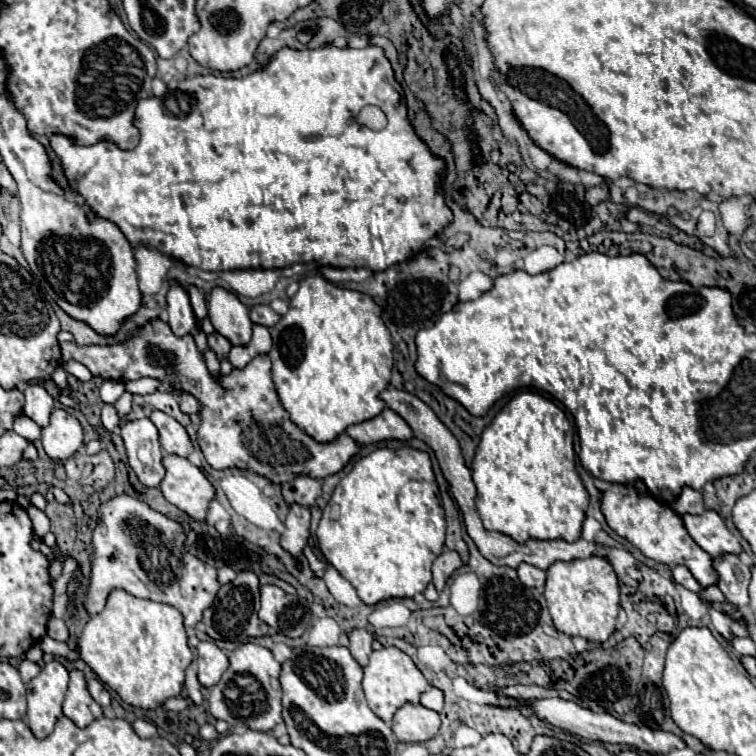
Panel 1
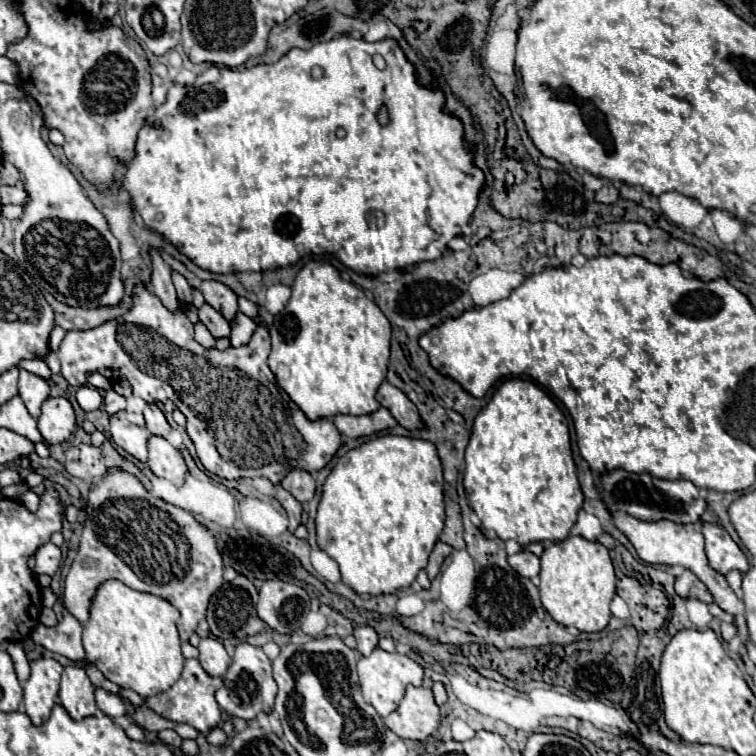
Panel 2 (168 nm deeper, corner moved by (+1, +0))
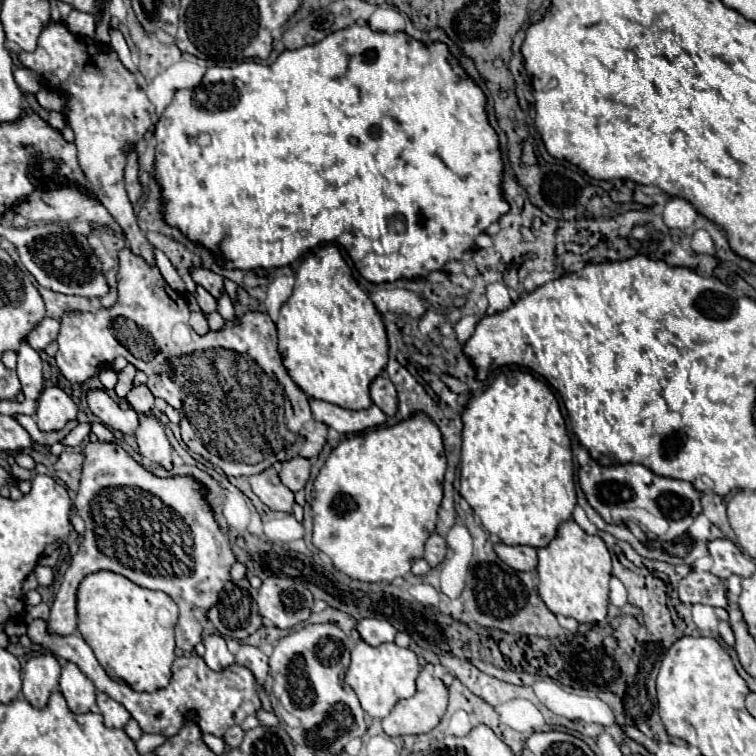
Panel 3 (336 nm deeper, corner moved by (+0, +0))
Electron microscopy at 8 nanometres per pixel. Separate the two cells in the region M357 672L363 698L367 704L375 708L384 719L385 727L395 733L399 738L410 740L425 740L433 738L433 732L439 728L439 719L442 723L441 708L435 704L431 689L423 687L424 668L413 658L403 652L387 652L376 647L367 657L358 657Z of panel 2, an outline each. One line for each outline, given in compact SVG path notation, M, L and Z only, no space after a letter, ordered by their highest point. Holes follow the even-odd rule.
M376 647L367 657L358 657L357 672L363 698L382 719L394 712L408 686L423 687L424 668L403 652L387 652Z
M410 685L398 707L384 718L384 724L399 738L431 740L433 732L439 728L439 719L442 723L440 711L431 689Z

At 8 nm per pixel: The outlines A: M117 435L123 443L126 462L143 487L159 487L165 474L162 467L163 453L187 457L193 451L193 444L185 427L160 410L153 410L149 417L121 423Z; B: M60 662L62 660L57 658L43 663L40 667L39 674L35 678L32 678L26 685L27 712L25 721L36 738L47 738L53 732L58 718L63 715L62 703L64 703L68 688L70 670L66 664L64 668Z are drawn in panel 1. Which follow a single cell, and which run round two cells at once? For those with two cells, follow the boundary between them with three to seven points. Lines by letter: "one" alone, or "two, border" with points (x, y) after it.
A: two, border (149, 417), (157, 430), (157, 439), (163, 452)
B: one

